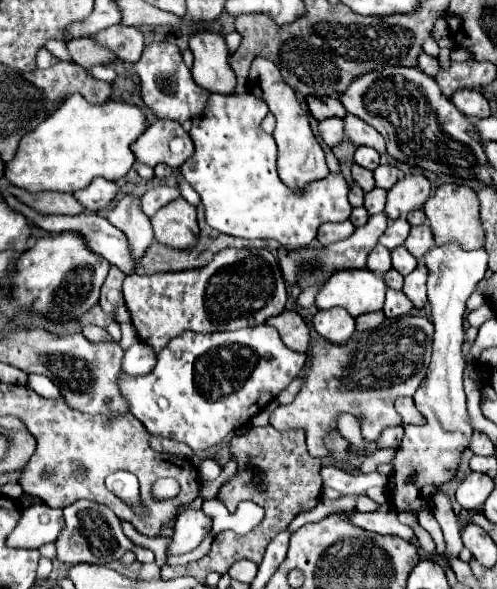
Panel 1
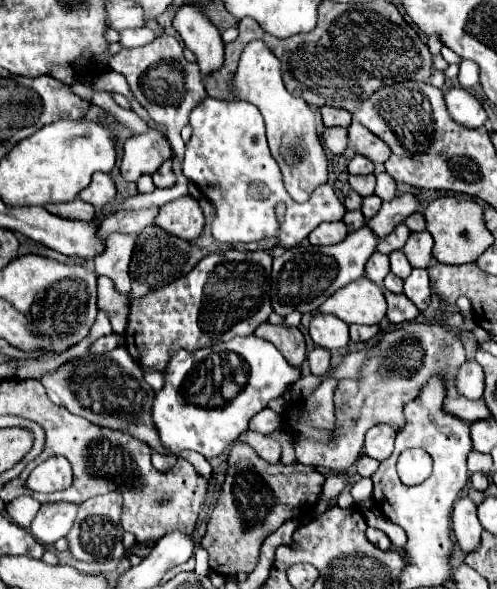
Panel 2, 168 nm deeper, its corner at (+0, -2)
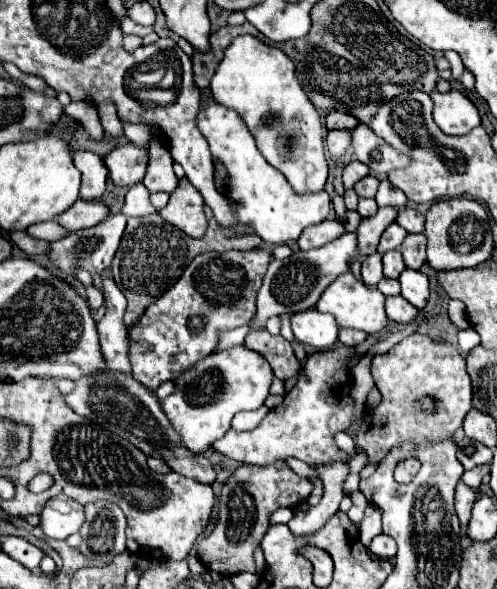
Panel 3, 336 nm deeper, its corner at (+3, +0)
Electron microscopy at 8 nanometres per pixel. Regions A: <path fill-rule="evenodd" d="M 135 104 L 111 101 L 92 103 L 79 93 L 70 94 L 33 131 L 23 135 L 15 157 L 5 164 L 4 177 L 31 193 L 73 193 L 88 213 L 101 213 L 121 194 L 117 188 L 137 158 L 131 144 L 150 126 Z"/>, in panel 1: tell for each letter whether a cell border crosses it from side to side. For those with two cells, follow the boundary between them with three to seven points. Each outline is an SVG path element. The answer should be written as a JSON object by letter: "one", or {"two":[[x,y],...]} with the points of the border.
{"A":{"two":[[118,182],[97,176],[87,185],[72,192]]}}

